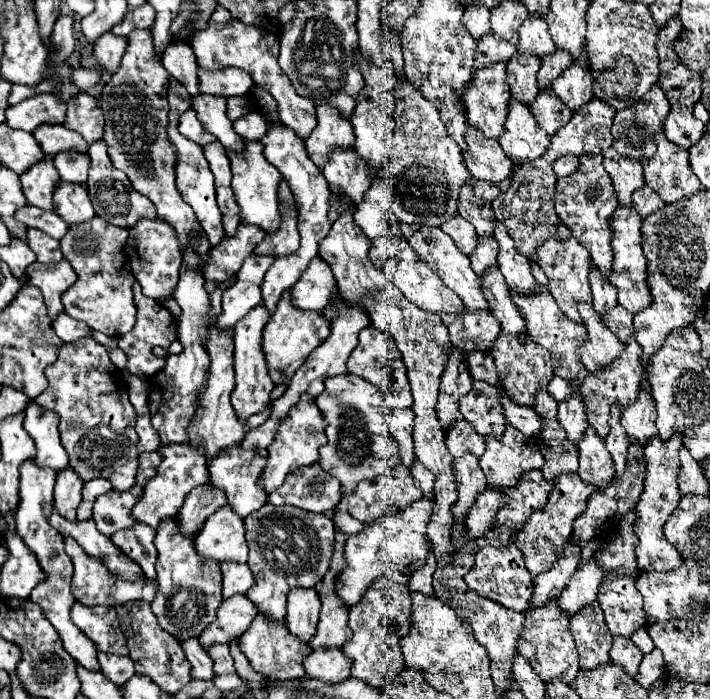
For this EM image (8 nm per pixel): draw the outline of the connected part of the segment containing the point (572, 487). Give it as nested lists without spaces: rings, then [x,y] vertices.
[[[576,472],[556,476],[554,486],[552,486],[552,494],[548,496],[546,506],[538,508],[522,524],[522,528],[512,534],[512,542],[522,550],[524,560],[526,560],[526,568],[530,574],[538,575],[548,571],[554,561],[560,558],[560,552],[564,552],[564,542],[572,534],[572,522],[576,520],[576,516],[580,516],[580,512],[584,512],[588,496],[594,490],[596,490],[596,486],[580,480],[580,476]]]

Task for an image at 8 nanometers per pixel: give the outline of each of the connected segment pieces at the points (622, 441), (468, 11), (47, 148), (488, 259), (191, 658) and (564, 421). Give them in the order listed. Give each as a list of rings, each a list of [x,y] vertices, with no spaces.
[[[612,408],[612,420],[608,420],[610,424],[610,432],[606,436],[606,448],[612,454],[614,466],[616,466],[616,474],[622,474],[626,470],[626,450],[628,450],[628,436],[624,436],[624,428],[620,424],[620,408]]]
[[[464,8],[462,22],[474,38],[480,38],[490,30],[490,12],[488,8]]]
[[[42,124],[40,128],[34,130],[34,138],[40,144],[42,152],[48,156],[56,156],[58,152],[76,152],[76,154],[88,152],[88,144],[84,142],[84,138],[80,138],[78,132],[72,132],[62,124],[56,126]]]
[[[478,236],[476,248],[474,248],[472,256],[470,256],[470,262],[472,262],[474,272],[476,272],[478,276],[482,276],[488,266],[496,264],[496,256],[498,256],[496,238],[494,238],[494,236]]]
[[[198,638],[182,642],[182,650],[184,650],[188,662],[192,664],[192,678],[212,680],[212,676],[214,676],[214,672],[212,672],[212,660],[206,654],[206,650],[202,648],[202,644],[198,642]]]
[[[572,384],[572,394],[570,398],[562,400],[558,406],[558,420],[562,424],[562,428],[568,434],[568,440],[578,444],[580,438],[584,436],[584,430],[588,428],[588,420],[586,420],[586,412],[584,412],[584,402],[580,400],[580,384]]]

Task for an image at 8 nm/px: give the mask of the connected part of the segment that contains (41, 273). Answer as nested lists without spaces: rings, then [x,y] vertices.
[[[60,260],[58,264],[34,262],[28,266],[28,276],[28,284],[42,290],[46,308],[50,312],[56,312],[58,318],[58,314],[62,314],[64,310],[60,296],[76,282],[76,272],[68,264],[68,260]]]

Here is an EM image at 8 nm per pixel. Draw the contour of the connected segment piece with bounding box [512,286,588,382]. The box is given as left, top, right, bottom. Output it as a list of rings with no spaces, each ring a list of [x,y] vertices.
[[[544,286],[544,292],[536,292],[536,296],[512,296],[512,302],[520,308],[526,324],[528,324],[528,334],[532,340],[536,340],[536,344],[544,346],[550,354],[552,354],[552,362],[554,362],[554,374],[564,378],[564,380],[578,380],[578,382],[584,382],[584,378],[588,376],[588,370],[584,368],[584,364],[580,362],[578,358],[578,346],[584,342],[586,338],[586,330],[568,320],[558,304],[554,302],[552,294],[548,292],[548,286]]]

